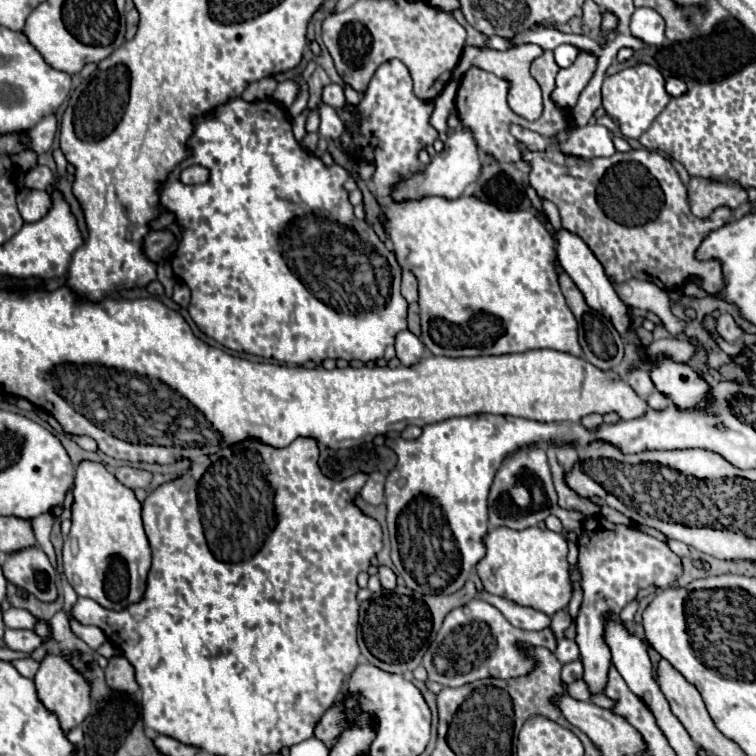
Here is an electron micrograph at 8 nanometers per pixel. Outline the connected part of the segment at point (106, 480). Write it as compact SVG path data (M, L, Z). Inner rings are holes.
M82 462L74 478L72 530L64 542L64 574L78 596L92 598L108 610L124 610L140 602L152 564L142 526L142 504L104 464Z

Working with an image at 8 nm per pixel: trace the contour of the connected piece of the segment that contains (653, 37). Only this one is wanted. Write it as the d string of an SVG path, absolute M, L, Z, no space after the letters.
M636 8L630 20L632 36L648 46L658 46L664 42L664 18L652 8Z

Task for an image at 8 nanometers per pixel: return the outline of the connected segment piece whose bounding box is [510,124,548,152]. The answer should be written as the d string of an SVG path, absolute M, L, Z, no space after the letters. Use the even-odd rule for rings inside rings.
M512 124L512 126L510 126L510 134L512 134L520 144L524 144L528 150L532 150L532 152L542 152L542 150L546 150L546 146L548 146L548 140L546 140L546 138L542 138L540 134L536 134L536 132L532 132L532 130L520 128L518 124Z

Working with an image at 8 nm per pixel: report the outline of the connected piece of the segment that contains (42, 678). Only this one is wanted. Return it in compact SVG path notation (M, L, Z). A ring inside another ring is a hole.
M50 652L42 660L40 670L34 676L34 686L36 686L38 700L44 704L44 708L48 712L56 714L64 734L68 734L72 728L80 726L82 720L88 716L88 712L92 708L92 700L88 696L88 684L84 684L84 676L80 676L78 672L72 672L72 666L68 664L68 658L60 656L58 652L56 654Z

